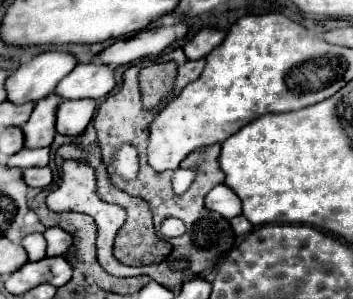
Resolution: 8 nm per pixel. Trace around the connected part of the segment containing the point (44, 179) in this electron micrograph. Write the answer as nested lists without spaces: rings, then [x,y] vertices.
[[[30,167],[30,169],[24,169],[22,175],[24,175],[24,181],[30,187],[44,189],[44,187],[48,187],[52,183],[52,171],[50,171],[50,167]]]

